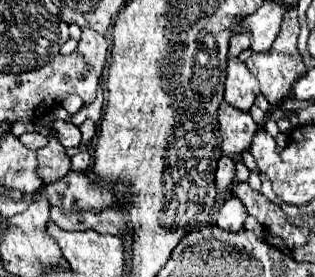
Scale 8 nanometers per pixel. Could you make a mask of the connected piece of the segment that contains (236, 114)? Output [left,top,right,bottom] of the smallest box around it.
[218,102,258,158]

